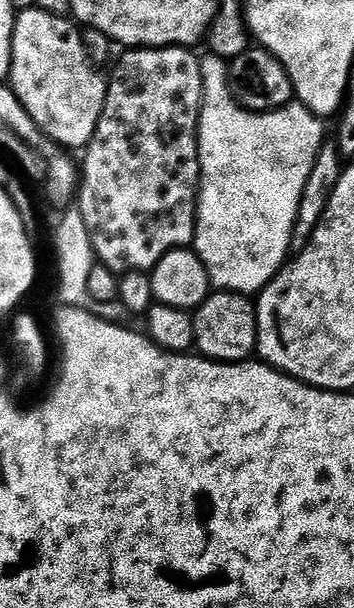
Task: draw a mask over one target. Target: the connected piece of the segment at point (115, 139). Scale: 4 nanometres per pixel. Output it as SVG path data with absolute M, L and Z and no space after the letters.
M145 46L142 48L127 48L122 51L123 55L119 58L119 63L115 66L115 71L109 74L110 81L107 83L107 95L105 96L105 104L103 111L99 117L99 123L95 129L95 135L91 137L91 142L85 147L85 153L81 158L81 185L77 195L77 205L80 208L81 216L84 217L85 228L88 229L89 236L92 240L92 248L95 252L95 257L104 266L108 266L117 276L130 274L132 270L141 270L150 272L154 270L155 265L162 260L171 250L187 248L195 241L195 207L199 205L199 187L201 179L199 177L199 109L203 107L203 64L200 55L195 55L194 49L185 46Z

